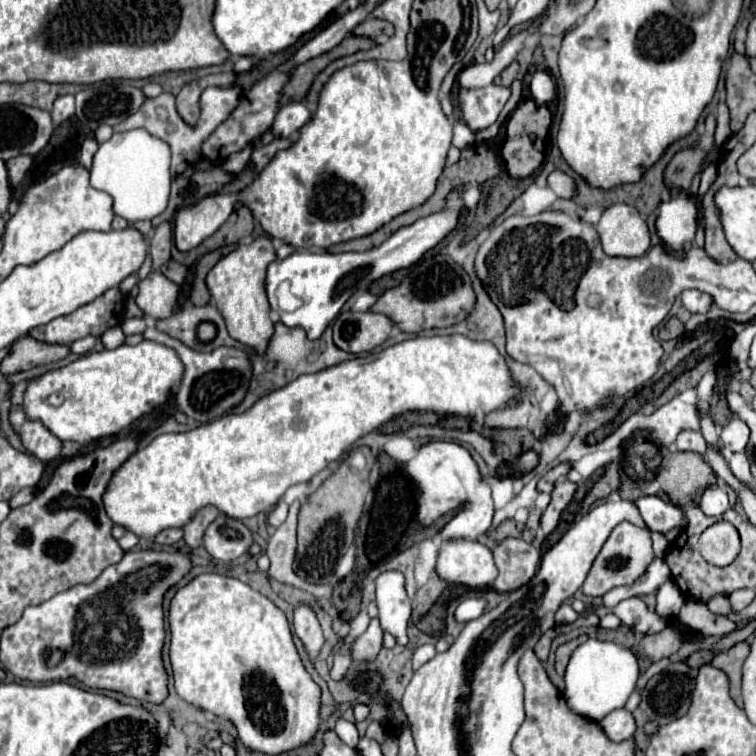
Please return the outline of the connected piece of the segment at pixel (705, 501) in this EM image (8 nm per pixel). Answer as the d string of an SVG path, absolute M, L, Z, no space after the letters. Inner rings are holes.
M717 476L716 484L712 485L712 488L708 488L700 500L700 508L706 516L720 516L720 514L724 514L724 510L730 508L726 491L728 491L728 486Z

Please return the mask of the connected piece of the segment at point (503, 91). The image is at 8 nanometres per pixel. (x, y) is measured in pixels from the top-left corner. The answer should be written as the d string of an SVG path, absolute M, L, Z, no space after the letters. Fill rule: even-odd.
M490 84L476 90L460 90L460 108L466 124L478 132L492 126L510 98L510 88Z

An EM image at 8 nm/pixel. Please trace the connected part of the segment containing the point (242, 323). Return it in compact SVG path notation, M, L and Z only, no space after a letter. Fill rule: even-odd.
M268 236L256 238L250 246L242 244L230 254L226 254L206 278L208 290L218 304L220 314L226 320L228 332L234 340L250 346L256 354L264 354L264 346L268 346L268 338L272 338L272 318L270 318L270 304L264 292L264 276L266 266L276 260L272 242Z

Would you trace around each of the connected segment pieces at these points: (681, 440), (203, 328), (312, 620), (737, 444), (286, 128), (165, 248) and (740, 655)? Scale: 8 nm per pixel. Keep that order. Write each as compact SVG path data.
M684 430L684 432L680 432L678 438L676 438L676 448L678 448L678 450L688 450L688 452L704 452L706 440L702 438L700 432Z
M200 322L200 324L198 324L198 340L200 340L202 344L210 342L214 336L216 336L216 326L214 326L212 322Z
M298 606L294 610L294 630L296 630L296 636L304 644L308 658L312 660L312 664L316 664L320 650L324 646L324 636L316 620L316 614L308 606Z
M732 418L720 436L720 446L732 452L740 452L744 450L748 444L748 426L744 426L744 422L740 422L740 418Z
M290 102L278 110L272 128L278 138L290 138L290 134L300 132L300 128L306 126L310 120L312 120L312 112L304 104Z
M162 222L154 228L154 236L150 238L150 256L154 270L160 270L160 266L170 260L170 248L172 248L172 226L170 222Z
M734 646L728 652L718 654L712 664L722 664L722 670L730 678L730 696L738 706L742 706L742 694L740 694L740 678L742 678L742 664L748 656L750 648L748 646Z

